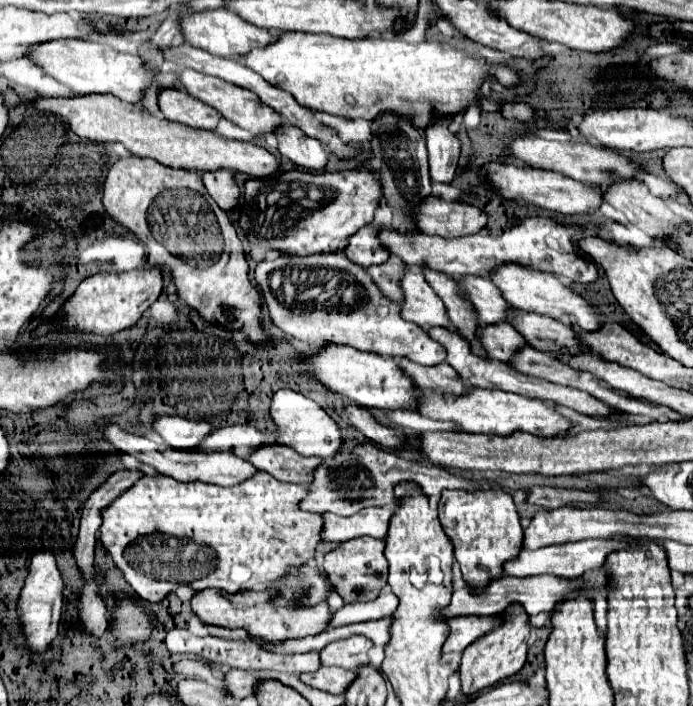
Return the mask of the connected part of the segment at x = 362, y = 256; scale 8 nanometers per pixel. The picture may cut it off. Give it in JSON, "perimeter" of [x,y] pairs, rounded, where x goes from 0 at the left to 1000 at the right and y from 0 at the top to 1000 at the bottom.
{"perimeter":[[[524,322],[518,324],[506,339],[501,350],[501,364],[509,373],[518,373],[521,378],[532,375],[547,375],[561,367],[561,353],[547,341],[547,327],[550,322]]]}

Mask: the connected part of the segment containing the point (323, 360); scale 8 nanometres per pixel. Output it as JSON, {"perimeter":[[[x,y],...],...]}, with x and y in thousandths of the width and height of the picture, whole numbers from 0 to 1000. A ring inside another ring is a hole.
{"perimeter":[[[475,489],[472,494],[460,494],[460,500],[443,506],[443,517],[455,523],[455,534],[466,545],[472,545],[478,557],[492,559],[521,576],[599,582],[608,565],[605,548],[564,506],[550,506],[544,500],[521,500],[495,489]]]}

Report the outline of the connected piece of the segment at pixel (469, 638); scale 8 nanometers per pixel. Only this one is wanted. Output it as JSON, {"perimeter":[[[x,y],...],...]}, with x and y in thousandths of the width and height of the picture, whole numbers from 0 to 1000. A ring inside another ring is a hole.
{"perimeter":[[[668,871],[668,874],[654,874],[648,880],[651,897],[648,908],[642,908],[642,925],[659,922],[665,925],[671,916],[677,916],[683,908],[691,902],[709,897],[723,885],[720,871],[706,871],[706,874],[691,874],[691,871]]]}

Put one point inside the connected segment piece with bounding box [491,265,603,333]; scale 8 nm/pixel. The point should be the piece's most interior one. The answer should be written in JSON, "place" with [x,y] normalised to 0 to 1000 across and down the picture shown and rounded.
{"place":[784,415]}

